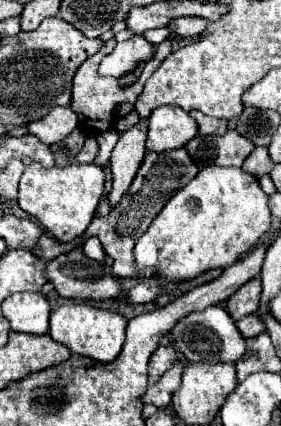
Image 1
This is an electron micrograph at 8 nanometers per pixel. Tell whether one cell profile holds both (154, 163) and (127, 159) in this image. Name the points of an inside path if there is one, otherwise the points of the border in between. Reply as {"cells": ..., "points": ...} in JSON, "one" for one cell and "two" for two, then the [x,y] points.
{"cells":"two","points":[[111,209],[119,205],[123,196],[128,192],[136,173],[139,171],[140,165],[143,163],[146,151]]}

